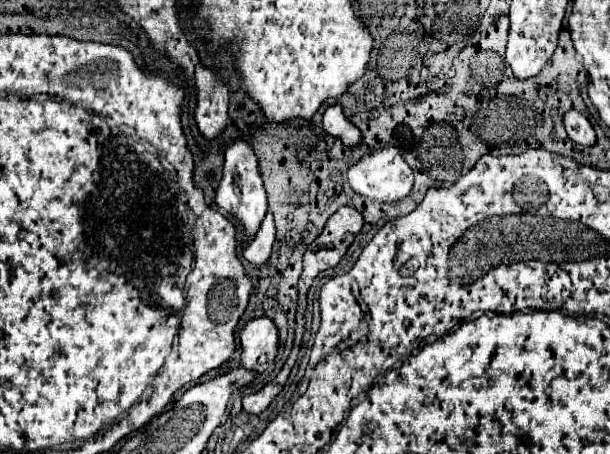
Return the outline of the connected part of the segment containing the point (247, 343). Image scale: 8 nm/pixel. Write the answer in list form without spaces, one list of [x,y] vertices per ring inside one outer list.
[[[259,317],[247,321],[239,331],[241,341],[241,361],[239,367],[263,373],[267,369],[267,361],[275,359],[279,335],[277,327],[269,317]]]

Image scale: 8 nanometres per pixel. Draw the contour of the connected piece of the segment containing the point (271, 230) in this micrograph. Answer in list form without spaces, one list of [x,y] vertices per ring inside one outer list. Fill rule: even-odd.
[[[267,213],[261,229],[257,233],[257,237],[253,239],[253,243],[243,251],[243,259],[247,263],[251,263],[253,267],[261,267],[267,263],[267,259],[271,257],[271,247],[275,241],[275,223],[273,223],[273,215]]]

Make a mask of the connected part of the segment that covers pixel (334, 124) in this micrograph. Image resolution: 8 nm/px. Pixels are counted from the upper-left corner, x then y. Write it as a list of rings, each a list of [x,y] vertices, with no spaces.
[[[331,105],[331,107],[327,107],[327,111],[325,111],[325,115],[323,115],[323,129],[325,129],[329,135],[341,139],[343,145],[347,145],[347,147],[357,147],[357,145],[363,141],[361,131],[359,131],[351,121],[345,119],[341,105]]]

